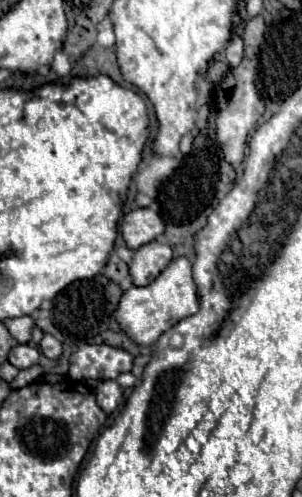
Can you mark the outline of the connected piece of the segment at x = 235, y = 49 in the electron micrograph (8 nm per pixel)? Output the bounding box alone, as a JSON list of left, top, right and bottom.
[226,35,244,67]

